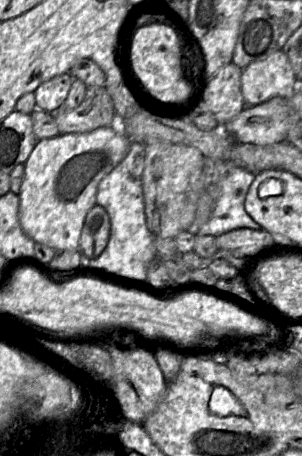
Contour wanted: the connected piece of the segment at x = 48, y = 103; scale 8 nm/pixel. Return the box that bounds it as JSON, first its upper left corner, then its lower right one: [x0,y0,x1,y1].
[35,73,73,113]

